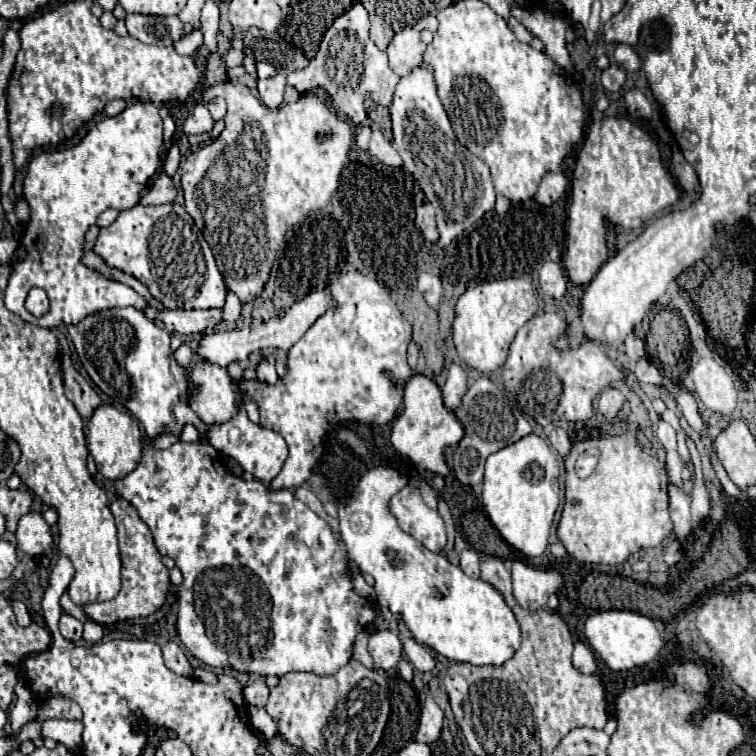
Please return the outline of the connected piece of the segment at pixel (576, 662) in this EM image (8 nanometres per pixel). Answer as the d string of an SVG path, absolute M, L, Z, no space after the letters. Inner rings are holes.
M577 642L577 644L575 644L573 666L575 666L581 674L595 674L595 672L597 672L595 656L593 656L593 652L589 650L589 646L585 646L583 642Z

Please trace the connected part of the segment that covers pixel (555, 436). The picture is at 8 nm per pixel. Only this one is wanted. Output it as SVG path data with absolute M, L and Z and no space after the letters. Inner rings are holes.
M557 428L557 430L553 430L553 432L549 434L549 442L553 444L553 448L555 448L561 456L565 456L565 454L571 450L571 440L569 440L567 432L561 430L561 428Z

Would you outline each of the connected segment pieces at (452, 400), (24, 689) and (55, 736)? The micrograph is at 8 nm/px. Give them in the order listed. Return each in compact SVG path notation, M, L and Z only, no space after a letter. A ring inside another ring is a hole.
M453 362L447 374L447 382L443 386L443 402L449 410L455 410L463 398L463 394L467 392L467 374L461 368L461 364Z
M17 684L15 694L17 694L17 702L15 702L15 708L11 710L11 718L9 718L13 734L17 734L23 724L27 724L29 720L33 720L37 716L37 702L35 702L29 686Z
M41 720L41 734L43 738L51 738L69 750L81 746L81 732L83 724L77 720Z

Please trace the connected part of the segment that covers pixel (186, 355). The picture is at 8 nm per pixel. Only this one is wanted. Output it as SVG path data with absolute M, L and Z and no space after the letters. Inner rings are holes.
M181 346L175 354L175 360L181 364L181 366L191 366L193 364L193 350L191 350L191 346Z

